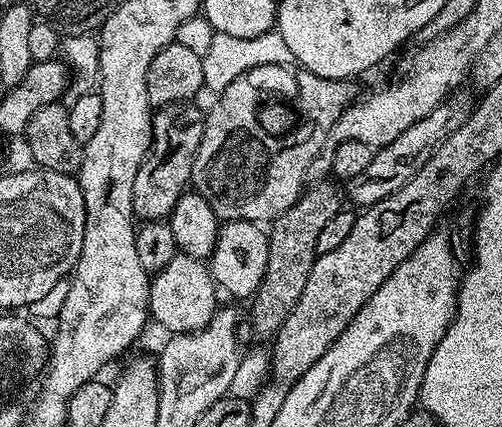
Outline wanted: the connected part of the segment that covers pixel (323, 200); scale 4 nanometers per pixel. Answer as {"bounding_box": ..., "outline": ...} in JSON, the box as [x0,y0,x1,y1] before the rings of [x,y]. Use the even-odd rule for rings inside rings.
{"bounding_box":[246,181,342,340],"outline":[[[316,181],[301,194],[286,213],[271,220],[268,232],[268,264],[264,279],[256,290],[252,303],[252,316],[247,316],[246,331],[256,339],[271,340],[276,332],[290,317],[294,305],[298,305],[298,297],[302,297],[302,288],[306,285],[306,277],[310,277],[310,269],[316,260],[316,242],[318,233],[326,226],[326,221],[334,217],[342,209],[340,195],[336,192],[337,184],[329,181]]]}

